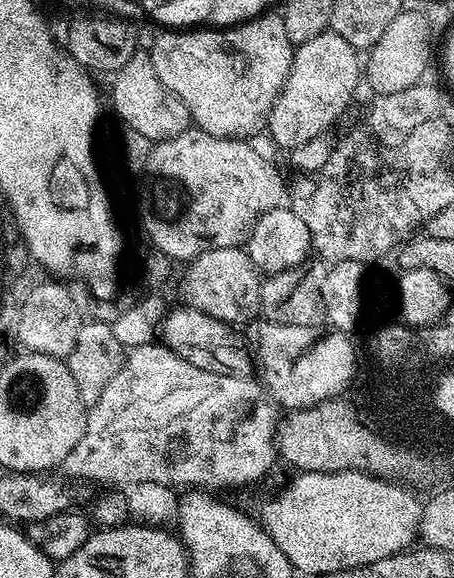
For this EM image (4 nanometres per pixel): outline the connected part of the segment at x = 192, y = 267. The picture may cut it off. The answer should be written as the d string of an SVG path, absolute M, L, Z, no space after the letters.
M246 247L241 248L218 248L202 252L200 256L195 257L186 265L187 273L183 276L183 296L190 307L204 312L205 314L224 320L226 324L234 325L235 320L243 316L243 311L247 308L247 303L254 301L259 295L259 286L261 283L261 273L258 266L250 260Z

